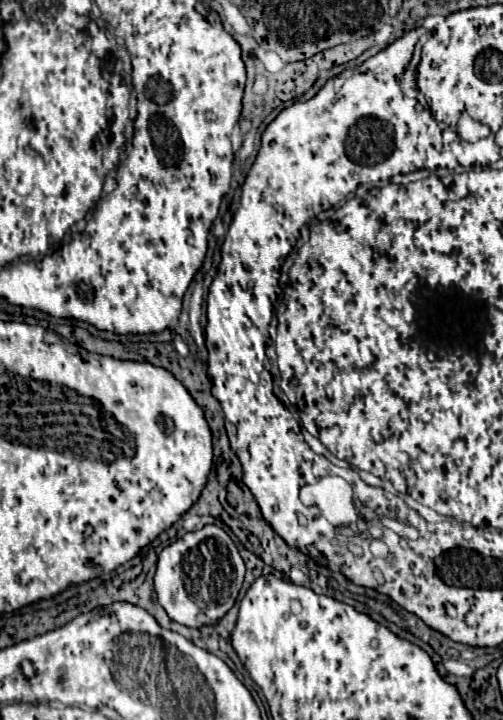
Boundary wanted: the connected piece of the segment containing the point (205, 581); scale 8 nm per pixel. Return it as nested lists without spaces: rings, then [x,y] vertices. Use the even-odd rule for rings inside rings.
[[[214,524],[188,532],[162,550],[154,576],[156,598],[166,614],[184,626],[200,628],[216,624],[236,602],[244,580],[244,562],[232,538]]]

